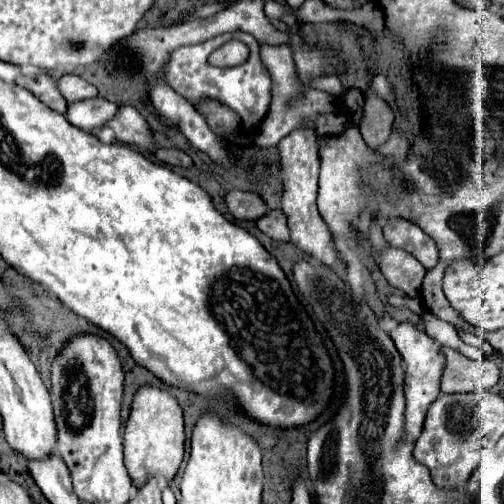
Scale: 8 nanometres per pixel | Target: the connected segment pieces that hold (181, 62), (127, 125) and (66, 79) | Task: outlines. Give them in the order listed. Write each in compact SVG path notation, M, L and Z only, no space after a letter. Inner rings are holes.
M247 32L221 34L221 36L215 36L215 38L201 42L201 44L175 48L171 52L165 68L159 72L159 80L163 80L167 86L171 86L177 94L185 96L185 100L189 100L193 106L197 106L203 100L215 100L215 102L221 102L223 106L231 108L233 112L237 112L241 116L241 132L249 134L249 136L257 134L257 128L261 126L261 122L267 116L269 106L271 106L271 84L273 84L273 80L271 80L269 70L261 62L259 42ZM233 38L237 38L249 46L249 50L251 50L249 60L245 64L229 68L229 70L213 68L207 62L207 56L213 50L217 50L221 44L225 44L227 40L233 40Z
M119 106L119 116L111 120L109 128L123 144L133 144L139 148L149 148L153 144L153 136L145 118L133 106Z
M63 74L57 80L57 86L59 86L59 92L63 94L63 98L67 102L75 102L75 100L85 100L85 98L97 96L97 88L95 86L87 84L83 78L73 76L73 74Z

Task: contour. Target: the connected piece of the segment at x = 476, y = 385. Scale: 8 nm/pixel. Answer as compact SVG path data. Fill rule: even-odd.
M441 346L441 352L445 356L441 392L455 394L455 392L489 390L499 382L497 370L493 370L493 374L483 374L483 372L491 372L491 370L485 370L487 366L481 366L481 364L469 364L469 360L461 352L457 352L449 346ZM489 376L495 376L495 378L489 378Z

